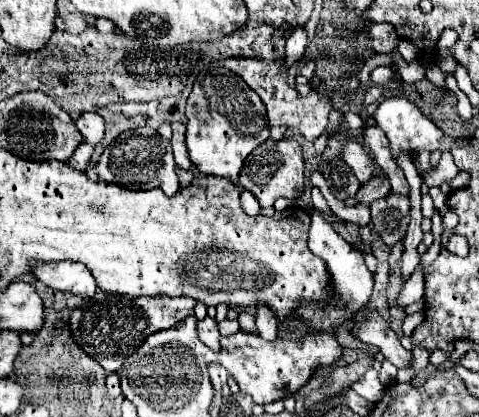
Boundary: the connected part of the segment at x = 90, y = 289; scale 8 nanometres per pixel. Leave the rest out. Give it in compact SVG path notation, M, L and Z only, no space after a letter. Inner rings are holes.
M71 260L63 262L31 262L37 280L61 292L73 292L79 296L95 296L97 282L87 266Z

